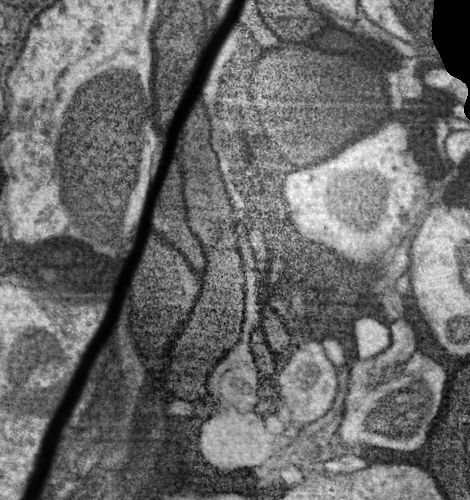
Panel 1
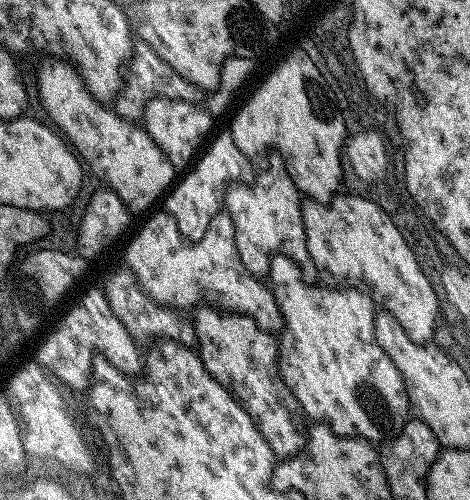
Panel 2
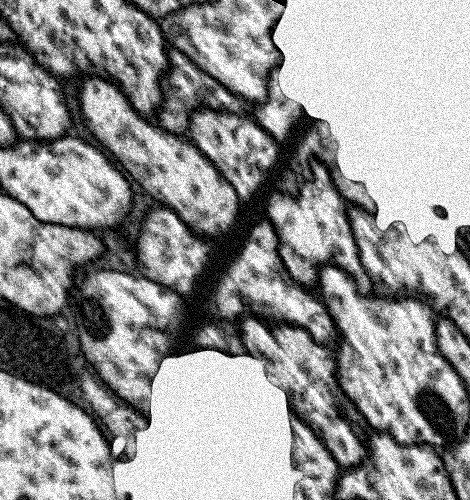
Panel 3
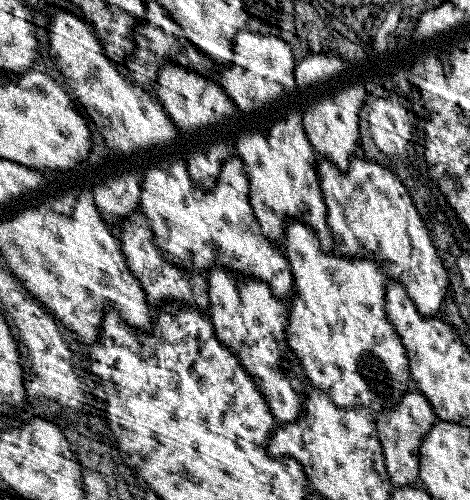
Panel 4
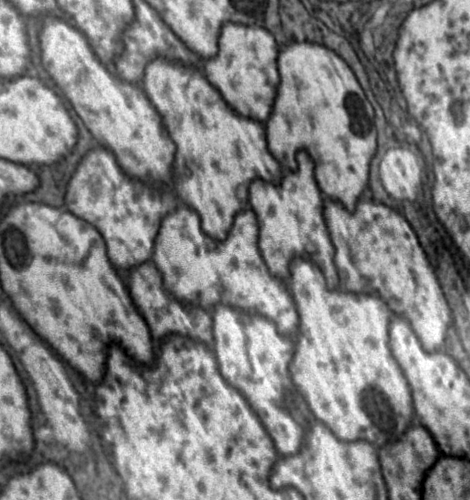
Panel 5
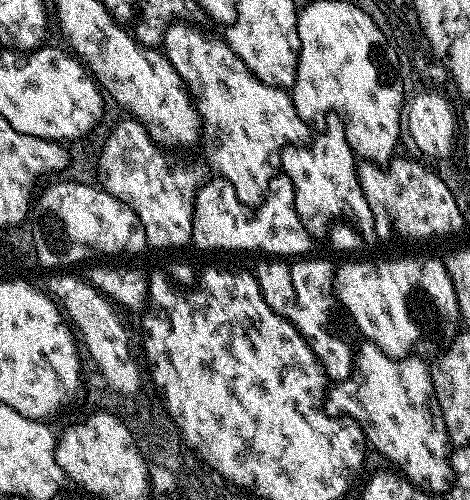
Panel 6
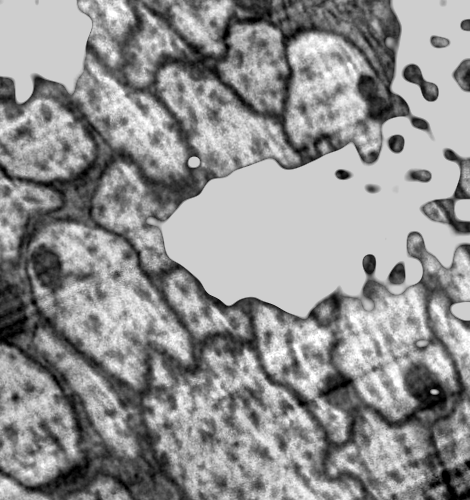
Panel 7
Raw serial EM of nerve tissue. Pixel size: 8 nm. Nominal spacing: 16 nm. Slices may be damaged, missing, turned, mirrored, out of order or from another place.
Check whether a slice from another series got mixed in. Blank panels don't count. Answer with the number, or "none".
1

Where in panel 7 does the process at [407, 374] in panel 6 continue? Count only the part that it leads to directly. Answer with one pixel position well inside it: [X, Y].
[396, 465]

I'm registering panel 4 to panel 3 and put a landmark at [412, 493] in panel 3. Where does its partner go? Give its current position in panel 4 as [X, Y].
[343, 457]

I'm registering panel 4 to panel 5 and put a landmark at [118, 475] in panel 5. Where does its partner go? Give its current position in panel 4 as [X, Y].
[110, 431]

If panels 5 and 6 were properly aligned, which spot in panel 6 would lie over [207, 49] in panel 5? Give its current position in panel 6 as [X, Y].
[227, 16]

